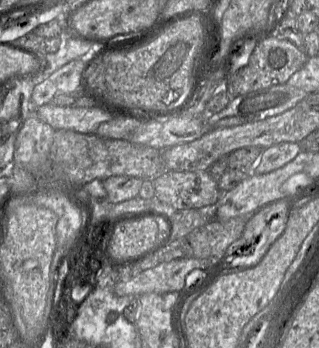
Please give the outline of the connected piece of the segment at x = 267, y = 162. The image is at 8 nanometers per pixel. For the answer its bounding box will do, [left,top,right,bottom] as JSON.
[247,142,301,176]

